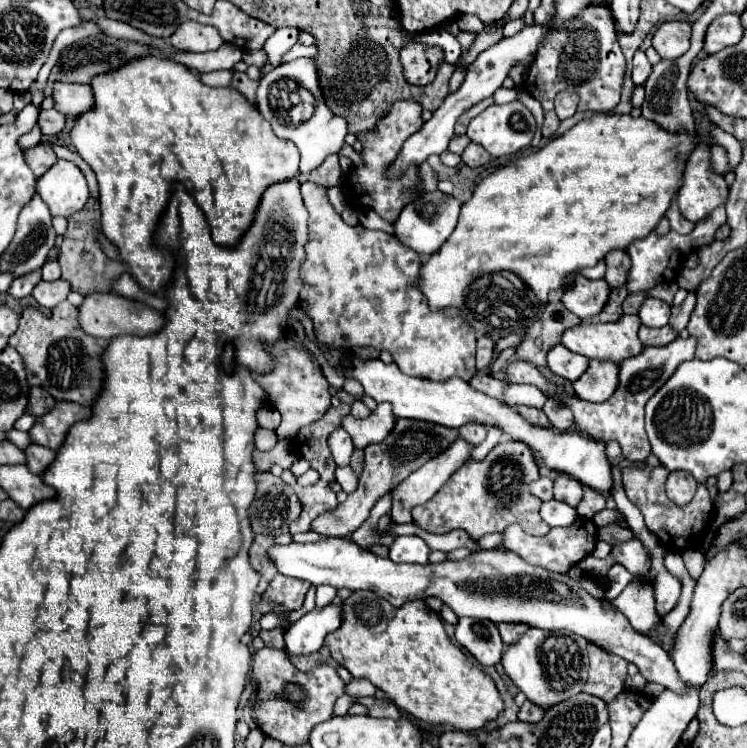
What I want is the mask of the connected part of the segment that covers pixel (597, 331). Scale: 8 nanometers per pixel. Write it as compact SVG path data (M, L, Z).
M622 315L622 319L618 323L588 323L582 321L578 327L572 327L568 331L564 331L562 335L562 345L568 347L574 353L580 353L588 359L600 359L600 361L614 361L616 365L620 365L624 359L636 357L644 351L642 341L638 339L638 329L640 329L640 317L638 315Z

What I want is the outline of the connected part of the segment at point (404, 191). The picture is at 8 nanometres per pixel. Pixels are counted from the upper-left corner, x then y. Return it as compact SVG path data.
M402 99L402 101L396 101L388 115L382 117L372 129L368 131L362 131L362 133L356 133L356 139L362 141L362 165L356 165L352 167L352 171L346 175L346 181L344 181L344 189L346 189L346 195L348 195L348 203L352 209L356 211L364 211L364 209L370 209L374 211L376 215L380 215L384 221L388 223L394 223L400 215L400 211L416 201L422 193L424 193L424 183L420 179L420 173L418 173L418 165L410 165L406 167L406 171L398 177L398 179L386 179L386 171L390 169L390 165L394 163L396 155L400 153L402 149L402 143L412 135L416 133L420 127L422 127L422 107L412 101L412 99Z

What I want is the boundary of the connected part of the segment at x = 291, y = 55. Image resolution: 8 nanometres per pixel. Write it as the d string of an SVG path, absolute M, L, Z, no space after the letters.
M296 43L286 55L282 55L282 63L288 63L288 61L294 61L294 59L298 59L298 57L314 57L318 53L318 49L314 47L314 45L310 45L310 47L304 47L304 45L300 45L300 43Z

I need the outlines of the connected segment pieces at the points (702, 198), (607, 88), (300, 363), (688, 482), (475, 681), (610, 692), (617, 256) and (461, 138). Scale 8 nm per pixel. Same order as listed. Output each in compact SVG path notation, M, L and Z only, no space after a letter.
M700 143L688 159L684 171L684 185L678 193L678 209L684 219L698 223L714 207L724 205L728 185L722 175L710 169L710 147Z
M602 3L588 5L562 27L552 29L540 43L534 55L534 61L528 69L528 77L524 89L540 101L544 109L544 125L542 135L552 137L558 129L560 121L554 115L554 97L560 91L574 91L580 95L578 111L594 111L594 113L610 113L622 95L622 81L626 73L626 61L620 51L614 19L610 9Z
M282 335L278 341L270 343L266 351L274 357L276 367L266 373L266 375L256 375L260 387L268 393L270 405L280 411L282 423L276 429L276 435L282 443L290 443L294 437L294 431L322 419L322 415L330 409L330 391L328 391L328 381L316 361L308 355L308 351L300 345L296 345L288 335Z
M684 471L670 473L668 483L666 483L666 491L668 491L670 499L674 499L674 503L680 503L680 507L690 503L690 499L696 493L696 487L698 487L698 483L694 481L694 477L686 475Z
M354 591L342 607L342 627L326 637L326 645L330 647L332 659L338 665L346 667L352 677L364 677L374 687L382 689L386 697L400 709L430 725L450 725L456 731L476 731L488 721L494 721L504 711L504 701L492 677L486 675L480 667L476 667L472 659L448 639L442 619L438 617L438 613L430 611L424 601L392 607L384 599L376 599L376 595L372 595L370 591Z
M592 643L588 645L590 653L590 669L588 669L588 681L582 687L584 693L604 699L606 703L618 695L618 691L624 691L624 679L626 679L626 667L628 663L624 659L618 659L616 655L606 655L606 651L598 651Z
M620 249L610 251L606 255L606 265L608 265L606 277L604 277L606 283L610 287L622 287L622 285L626 285L628 271L630 271L630 257L628 257L628 253L620 251Z
M454 135L454 137L450 139L450 147L448 147L448 151L460 155L460 153L466 149L468 143L470 143L470 137L468 137L468 135Z

